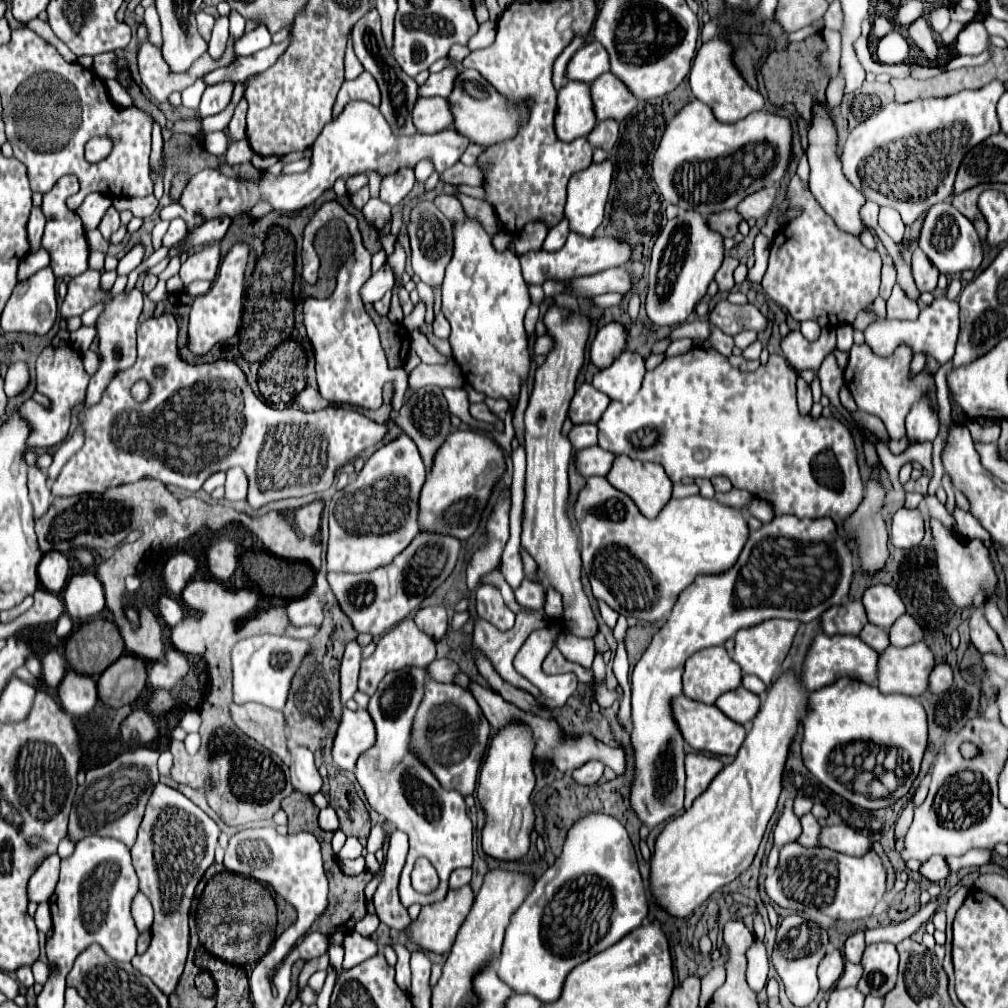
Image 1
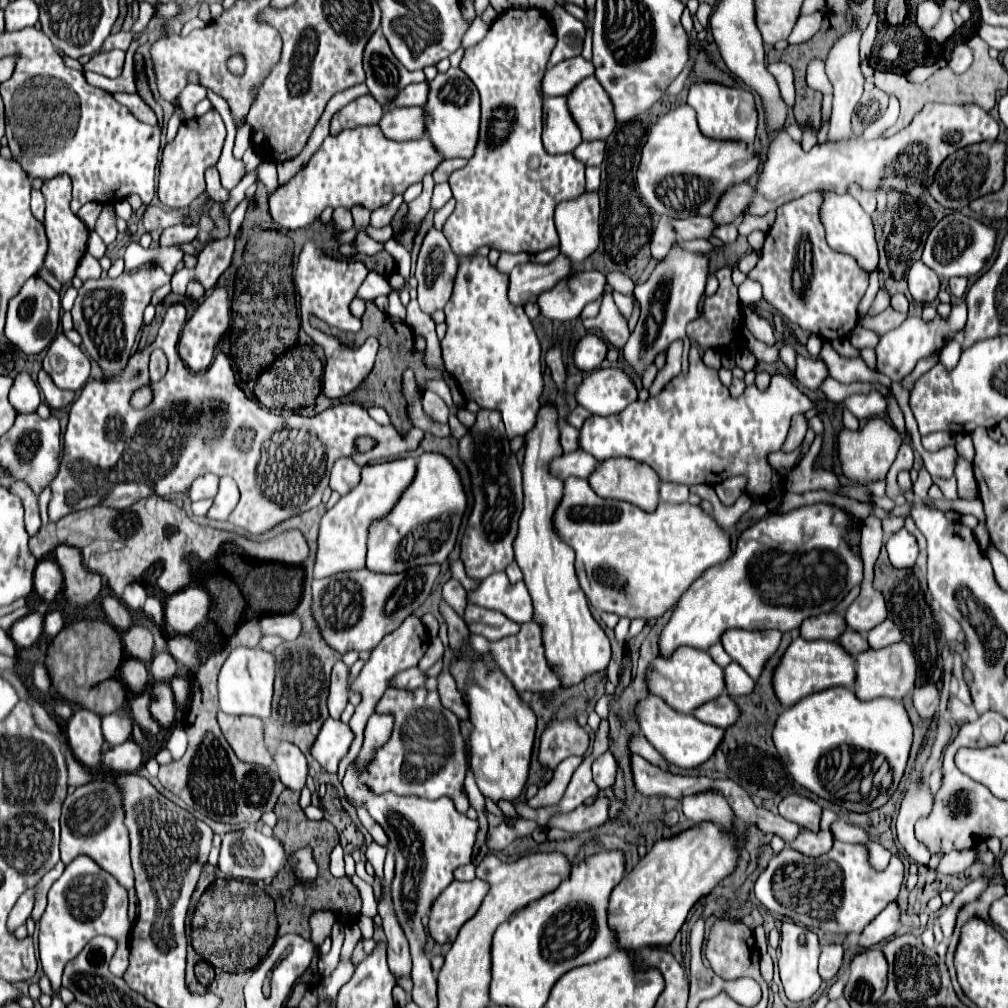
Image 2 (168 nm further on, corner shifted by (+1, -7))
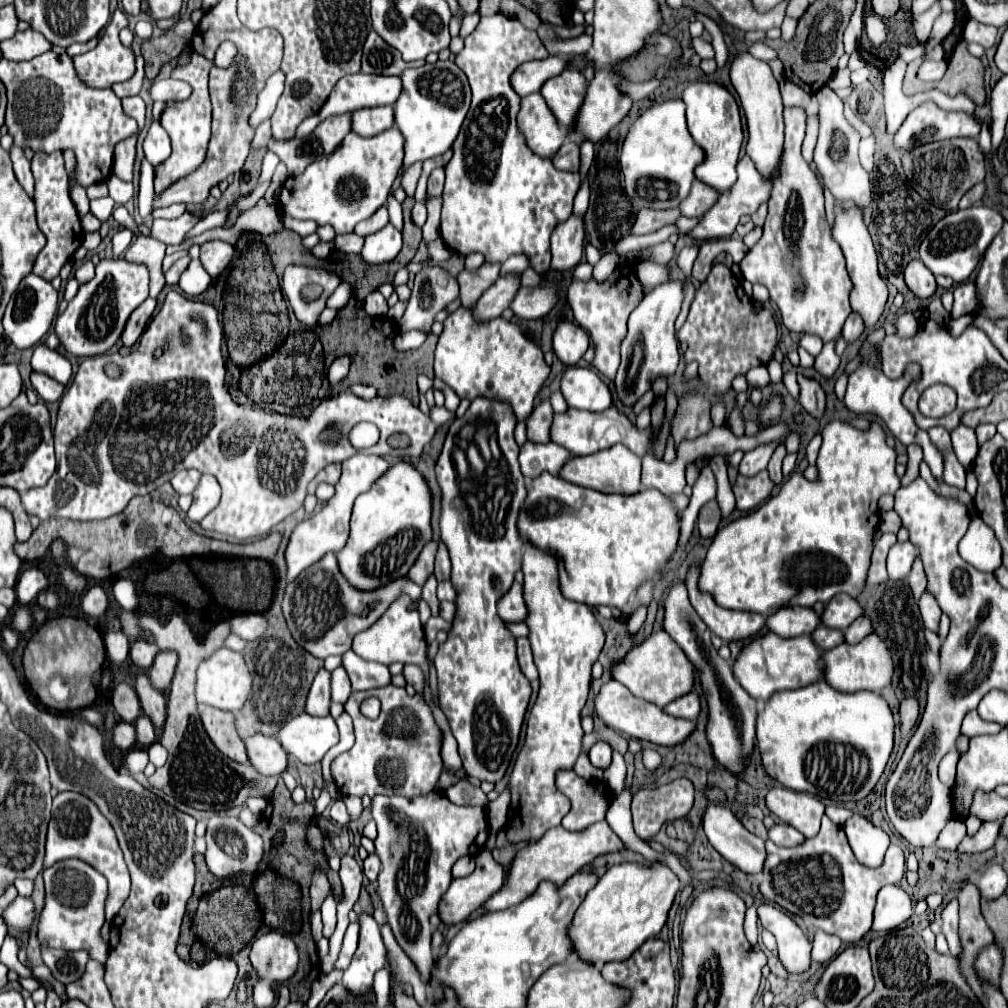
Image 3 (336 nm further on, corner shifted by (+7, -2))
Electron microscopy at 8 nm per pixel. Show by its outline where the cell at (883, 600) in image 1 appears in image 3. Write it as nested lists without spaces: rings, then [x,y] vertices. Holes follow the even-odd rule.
[[[840,593],[826,605],[822,613],[822,625],[846,631],[858,615],[862,615],[862,605],[854,597]]]

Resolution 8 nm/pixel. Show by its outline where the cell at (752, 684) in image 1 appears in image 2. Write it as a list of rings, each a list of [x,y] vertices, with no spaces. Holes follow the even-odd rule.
[[[730,662],[724,668],[724,682],[726,682],[728,694],[746,694],[754,686],[752,678],[748,678],[748,674],[744,674],[740,664],[736,664],[736,662]]]

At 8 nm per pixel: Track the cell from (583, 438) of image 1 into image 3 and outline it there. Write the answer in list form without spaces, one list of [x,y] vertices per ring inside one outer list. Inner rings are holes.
[[[542,401],[526,419],[528,427],[528,439],[534,443],[548,443],[550,441],[550,421],[554,419],[552,405],[548,401]]]

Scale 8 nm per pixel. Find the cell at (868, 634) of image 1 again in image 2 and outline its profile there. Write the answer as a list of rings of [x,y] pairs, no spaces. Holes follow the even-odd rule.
[[[846,630],[838,640],[836,640],[850,656],[860,654],[860,650],[868,650],[868,644],[864,642],[862,634],[856,634],[854,630]]]

